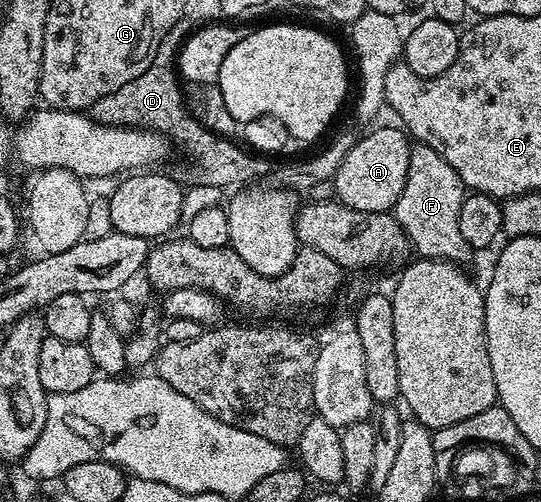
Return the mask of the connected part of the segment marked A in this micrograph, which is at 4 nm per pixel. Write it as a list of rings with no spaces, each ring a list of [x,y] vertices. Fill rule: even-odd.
[[[398,125],[395,126],[379,126],[372,134],[360,137],[355,147],[345,156],[345,160],[341,160],[334,176],[338,201],[344,202],[349,208],[357,208],[357,212],[386,214],[394,211],[397,200],[405,188],[405,180],[409,176],[409,156],[412,147],[408,135]]]

